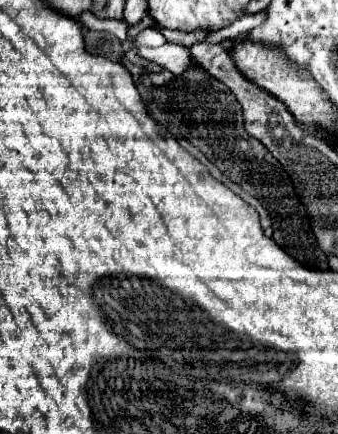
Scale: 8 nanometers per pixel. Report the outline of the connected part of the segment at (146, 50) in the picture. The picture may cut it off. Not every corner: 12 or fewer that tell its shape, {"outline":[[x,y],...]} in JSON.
{"outline":[[177,43],[141,47],[139,55],[173,75],[191,63],[189,47]]}

